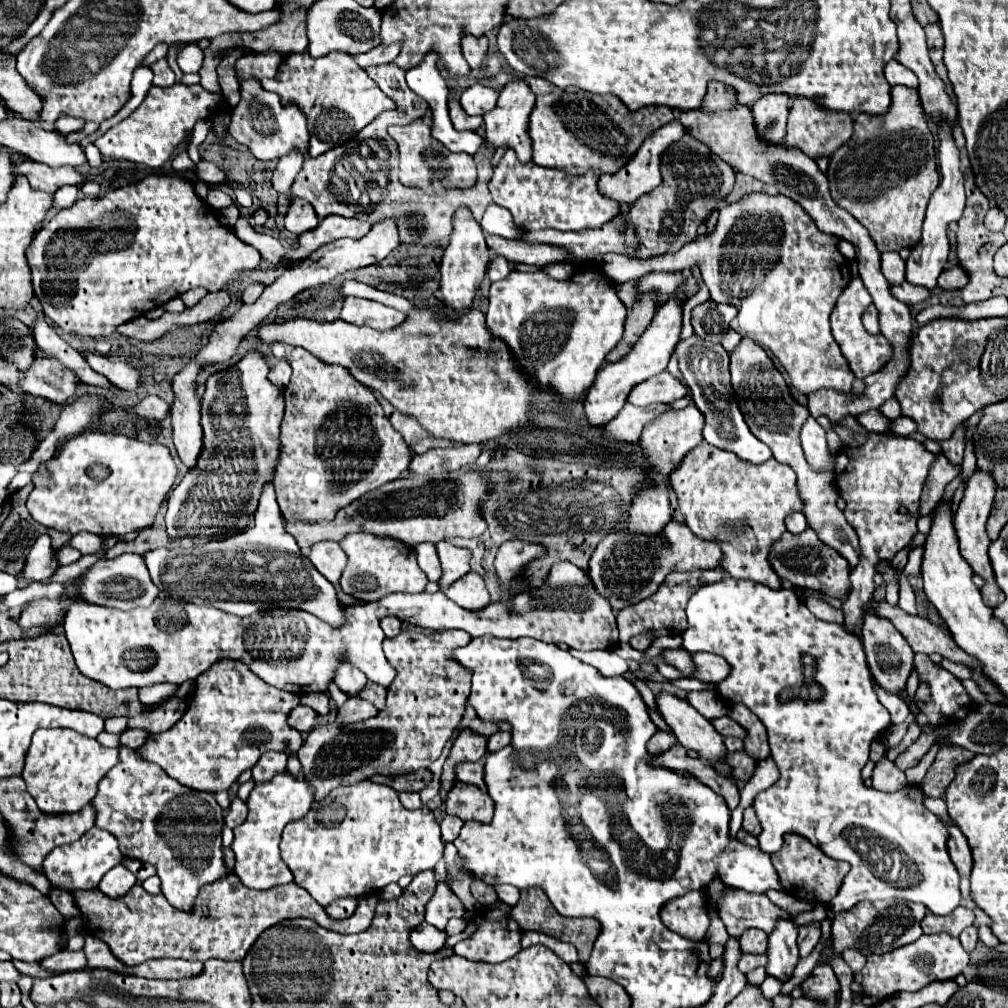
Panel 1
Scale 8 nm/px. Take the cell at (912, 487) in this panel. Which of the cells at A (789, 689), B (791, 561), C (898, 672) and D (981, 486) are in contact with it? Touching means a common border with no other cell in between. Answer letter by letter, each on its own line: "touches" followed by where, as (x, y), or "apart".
A: touches (850, 632)
B: touches (850, 585)
C: touches (862, 625)
D: apart

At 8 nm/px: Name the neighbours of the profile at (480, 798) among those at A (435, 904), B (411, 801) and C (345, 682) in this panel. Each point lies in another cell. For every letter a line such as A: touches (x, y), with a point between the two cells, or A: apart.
A: apart
B: apart
C: apart

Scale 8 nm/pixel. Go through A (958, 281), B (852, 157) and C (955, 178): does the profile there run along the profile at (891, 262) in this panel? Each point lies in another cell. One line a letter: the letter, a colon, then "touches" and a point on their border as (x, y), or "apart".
A: apart
B: touches (889, 251)
C: touches (905, 271)

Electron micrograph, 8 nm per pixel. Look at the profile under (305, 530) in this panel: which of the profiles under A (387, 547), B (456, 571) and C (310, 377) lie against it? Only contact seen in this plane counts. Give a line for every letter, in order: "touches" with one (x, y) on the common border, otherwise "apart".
A: touches (378, 536)
B: touches (444, 539)
C: touches (344, 506)

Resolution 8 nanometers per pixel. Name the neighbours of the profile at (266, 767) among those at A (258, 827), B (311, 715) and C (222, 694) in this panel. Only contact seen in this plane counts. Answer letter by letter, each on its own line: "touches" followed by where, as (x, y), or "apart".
A: touches (271, 778)
B: apart
C: touches (270, 751)

